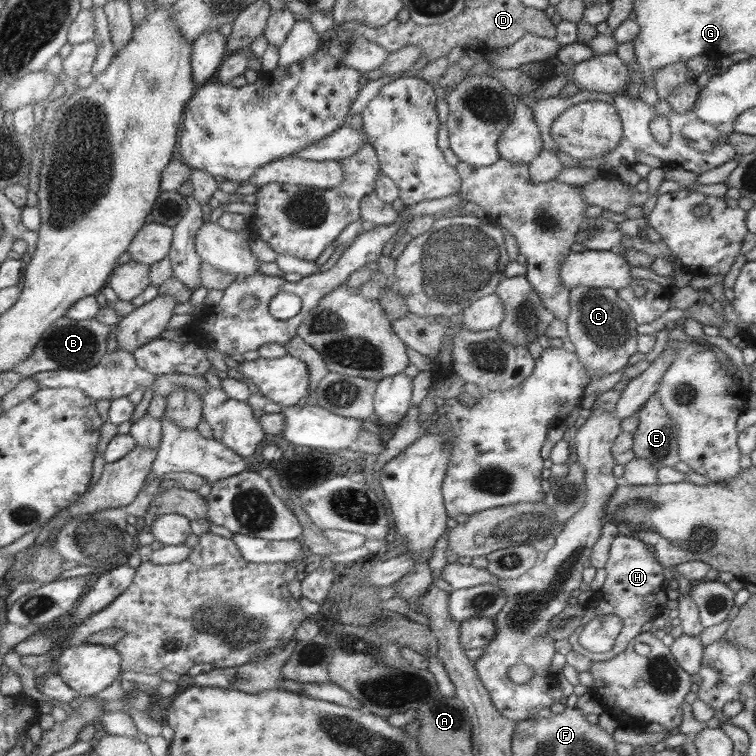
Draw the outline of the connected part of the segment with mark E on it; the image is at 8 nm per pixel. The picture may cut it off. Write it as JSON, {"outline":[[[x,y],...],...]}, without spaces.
{"outline":[[[655,392],[647,397],[636,413],[638,425],[632,432],[634,456],[648,460],[656,470],[675,466],[680,460],[677,426]]]}

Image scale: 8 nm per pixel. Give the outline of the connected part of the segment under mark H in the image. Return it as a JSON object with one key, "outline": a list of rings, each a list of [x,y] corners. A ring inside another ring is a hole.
{"outline":[[[618,532],[613,537],[609,555],[607,556],[608,558],[604,565],[606,573],[605,581],[598,592],[587,602],[583,618],[591,621],[595,616],[614,614],[618,616],[623,624],[621,631],[615,643],[613,643],[611,650],[604,653],[589,652],[589,650],[583,648],[579,643],[577,644],[578,638],[575,632],[568,638],[571,651],[578,652],[595,662],[606,662],[616,654],[623,652],[627,648],[627,645],[631,643],[631,640],[646,628],[649,621],[664,615],[665,601],[667,601],[664,592],[665,587],[663,586],[663,581],[669,578],[667,570],[657,562],[657,559],[651,554],[651,548],[643,541]]]}

